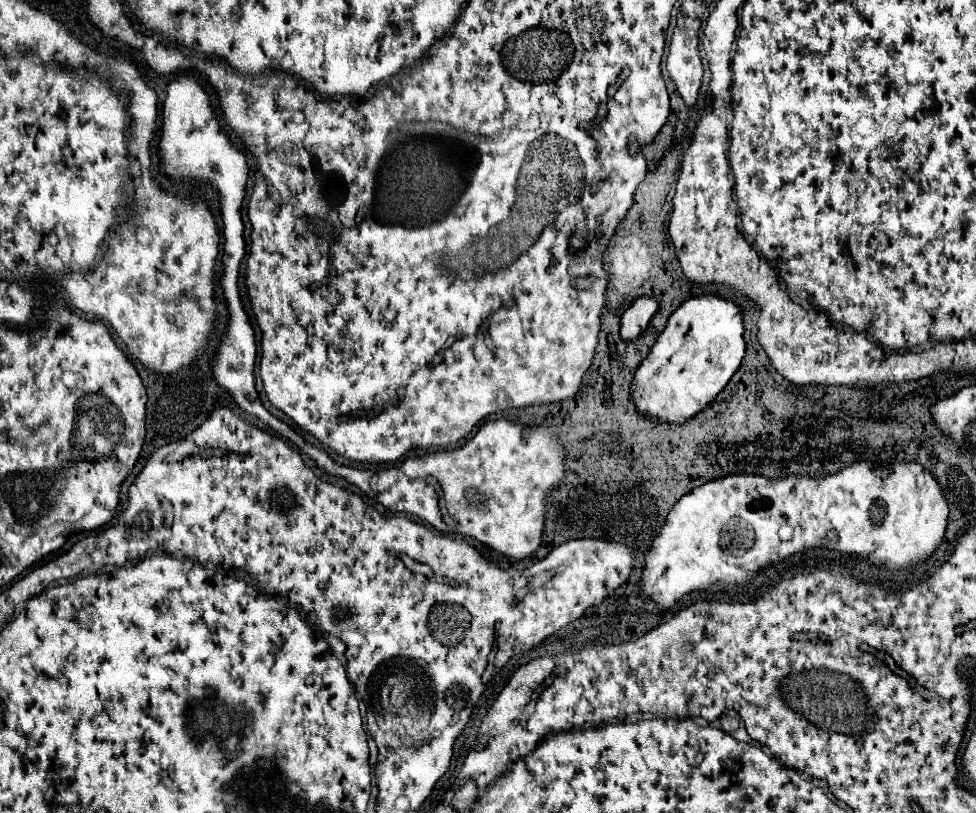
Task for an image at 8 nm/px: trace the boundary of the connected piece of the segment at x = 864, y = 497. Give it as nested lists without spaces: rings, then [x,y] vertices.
[[[853,462],[841,470],[837,470],[835,474],[827,474],[827,476],[787,476],[787,478],[767,478],[763,474],[731,474],[731,476],[723,476],[717,478],[713,482],[707,482],[695,490],[691,490],[689,494],[685,494],[683,498],[677,500],[677,504],[671,508],[671,512],[667,514],[667,522],[663,526],[663,530],[659,532],[659,536],[653,540],[651,550],[645,554],[645,570],[643,570],[643,594],[647,594],[653,602],[657,602],[661,608],[669,608],[673,606],[683,594],[689,594],[693,590],[705,590],[709,588],[713,582],[729,582],[729,584],[747,584],[761,568],[779,562],[795,552],[801,552],[805,548],[813,548],[813,546],[825,546],[831,550],[841,550],[841,552],[853,552],[853,554],[861,554],[867,556],[869,562],[873,564],[883,564],[891,570],[899,570],[899,568],[915,568],[919,562],[927,560],[937,544],[943,540],[945,528],[947,528],[947,516],[949,516],[949,506],[947,500],[943,498],[943,490],[939,486],[939,482],[931,476],[929,470],[925,470],[919,462],[895,462],[895,470],[887,470],[887,474],[877,474],[873,470],[875,466],[871,462]]]

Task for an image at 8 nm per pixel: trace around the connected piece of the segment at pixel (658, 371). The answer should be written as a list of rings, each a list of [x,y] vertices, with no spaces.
[[[691,296],[685,300],[669,318],[665,330],[659,334],[653,350],[649,356],[641,362],[641,366],[635,372],[633,380],[633,400],[639,412],[645,416],[651,416],[653,420],[671,420],[675,424],[683,424],[683,420],[691,418],[693,414],[701,412],[731,380],[731,376],[741,366],[741,360],[745,356],[745,326],[743,326],[743,314],[737,304],[731,300],[719,298],[719,296]]]

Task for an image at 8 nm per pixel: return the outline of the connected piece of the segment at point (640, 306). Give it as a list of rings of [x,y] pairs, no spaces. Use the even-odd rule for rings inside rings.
[[[651,296],[637,298],[621,316],[621,338],[635,340],[635,336],[639,336],[639,332],[643,332],[643,328],[647,328],[649,320],[657,312],[657,308],[659,308],[659,302],[655,298],[651,298]]]

